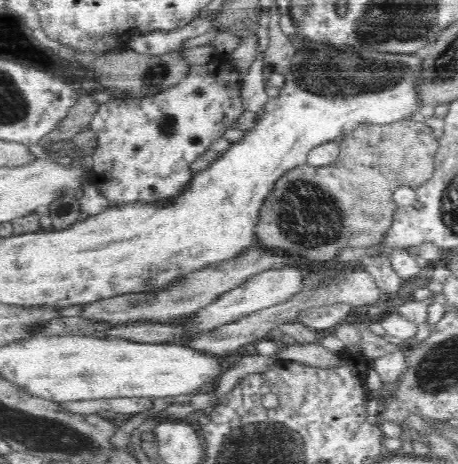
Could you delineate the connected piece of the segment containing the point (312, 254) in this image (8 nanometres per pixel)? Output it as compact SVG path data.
M401 119L391 124L363 124L344 134L340 145L341 155L335 162L313 167L307 163L286 171L276 182L261 206L255 237L261 247L280 249L287 256L311 261L337 259L338 252L345 247L369 247L379 245L387 235L397 204L391 199L397 187L417 189L423 181L431 179L434 172L434 157L438 139L426 123Z

